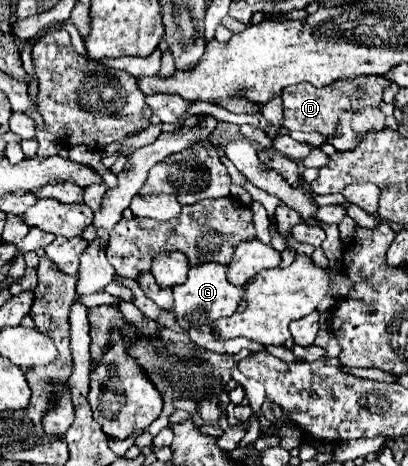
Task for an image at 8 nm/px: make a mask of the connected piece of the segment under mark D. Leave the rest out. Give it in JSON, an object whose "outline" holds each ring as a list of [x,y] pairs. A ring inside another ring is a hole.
{"outline":[[[358,76],[358,78],[342,78],[330,86],[316,88],[312,84],[298,84],[284,90],[284,126],[288,130],[300,132],[320,132],[322,136],[332,136],[336,132],[336,116],[346,108],[378,108],[382,102],[382,92],[386,86],[392,86],[384,76]]]}

